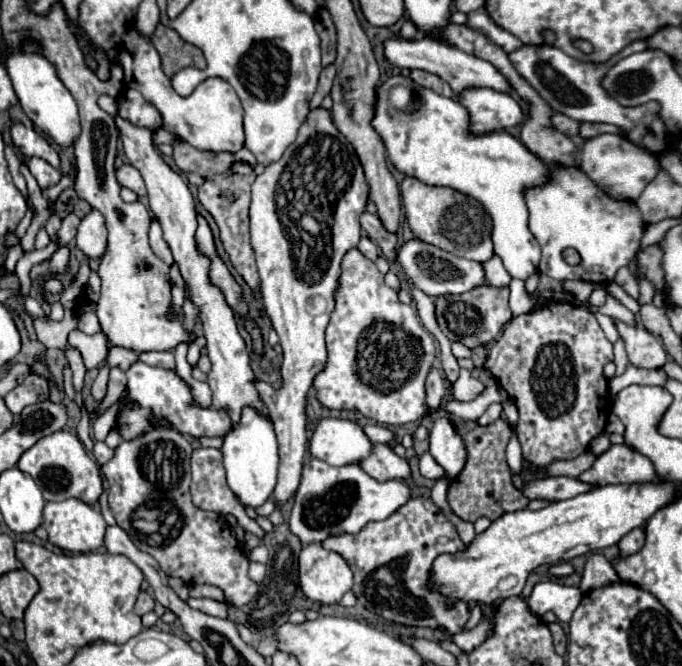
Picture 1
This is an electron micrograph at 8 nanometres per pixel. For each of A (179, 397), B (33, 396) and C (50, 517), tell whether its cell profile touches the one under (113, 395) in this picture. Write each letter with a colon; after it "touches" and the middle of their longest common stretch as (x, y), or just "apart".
A: touches (127, 380)
B: apart
C: apart

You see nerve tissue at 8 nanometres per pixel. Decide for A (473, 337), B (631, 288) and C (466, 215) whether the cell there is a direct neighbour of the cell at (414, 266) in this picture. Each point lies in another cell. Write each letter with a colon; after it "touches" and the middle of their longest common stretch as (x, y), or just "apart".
A: touches (460, 293)
B: apart
C: touches (446, 250)

